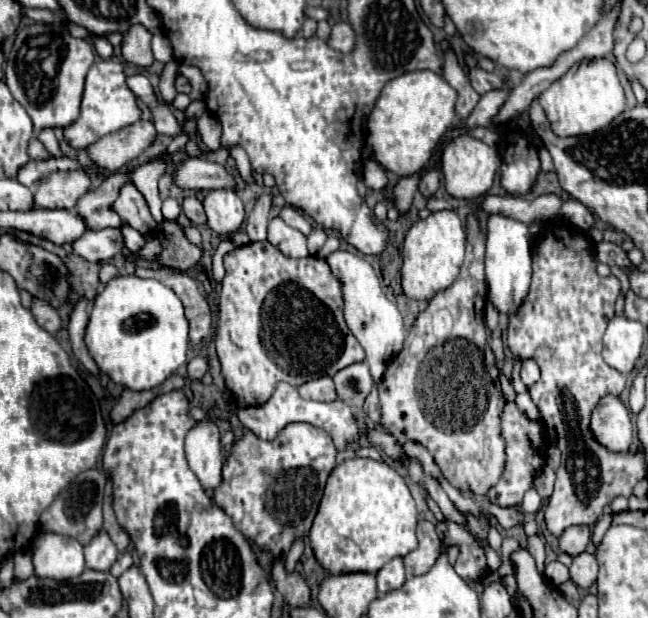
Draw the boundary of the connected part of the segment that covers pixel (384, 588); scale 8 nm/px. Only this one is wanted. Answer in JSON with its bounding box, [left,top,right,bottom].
[376,558,406,596]

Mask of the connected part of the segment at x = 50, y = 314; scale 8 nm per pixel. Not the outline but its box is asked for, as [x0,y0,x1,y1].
[30,298,60,334]

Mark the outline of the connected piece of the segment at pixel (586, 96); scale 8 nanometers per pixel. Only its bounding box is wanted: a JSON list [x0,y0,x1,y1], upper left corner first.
[538,58,626,138]

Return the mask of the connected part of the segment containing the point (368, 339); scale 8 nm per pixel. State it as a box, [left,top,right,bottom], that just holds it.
[326,250,406,385]

